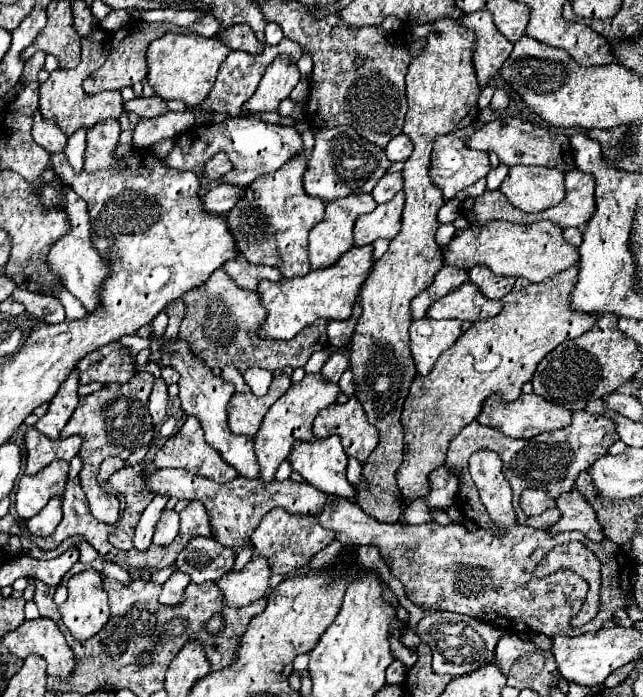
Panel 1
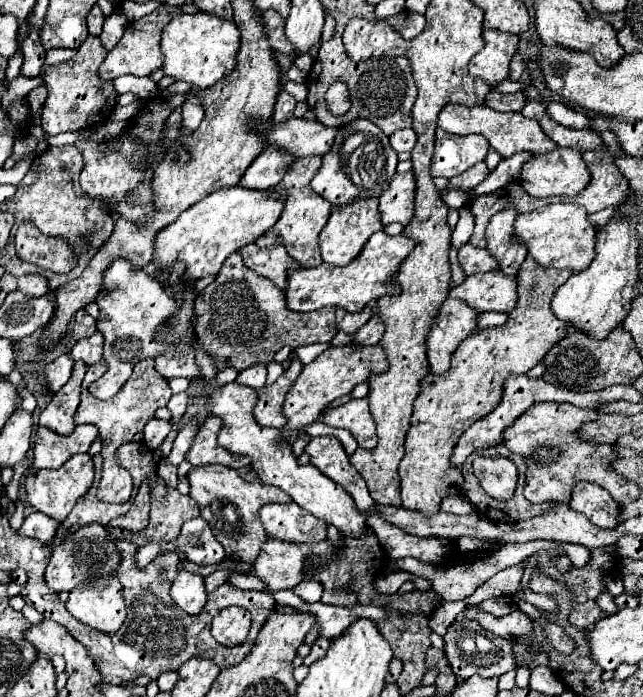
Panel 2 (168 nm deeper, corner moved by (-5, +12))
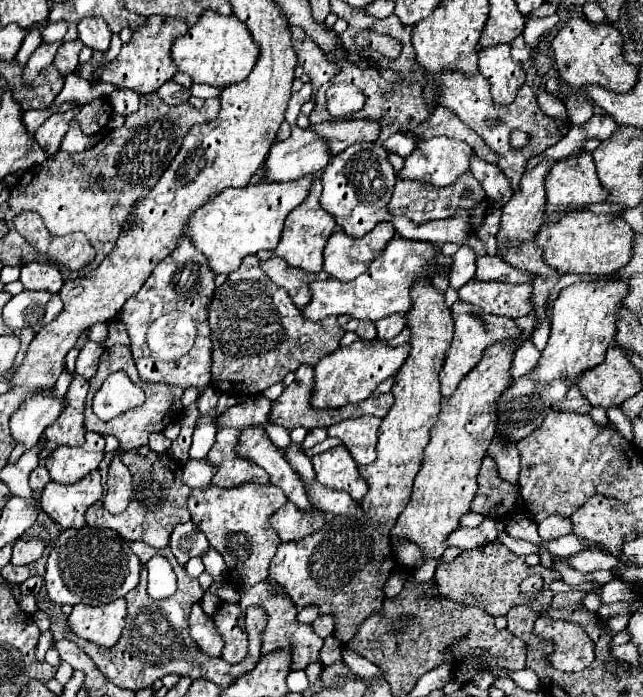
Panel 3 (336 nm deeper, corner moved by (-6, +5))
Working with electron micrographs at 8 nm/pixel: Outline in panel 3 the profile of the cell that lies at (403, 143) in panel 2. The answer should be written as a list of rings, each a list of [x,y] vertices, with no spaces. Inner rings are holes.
[[[395,133],[395,135],[391,135],[391,137],[383,143],[383,147],[385,147],[387,151],[391,151],[391,153],[397,153],[399,157],[407,157],[407,155],[411,155],[411,151],[413,151],[413,147],[415,147],[415,139],[413,139],[413,137],[407,137],[407,135],[403,135],[403,133]]]

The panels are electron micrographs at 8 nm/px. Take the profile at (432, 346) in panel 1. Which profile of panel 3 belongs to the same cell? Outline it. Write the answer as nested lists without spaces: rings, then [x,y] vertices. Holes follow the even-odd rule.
[[[457,301],[451,311],[453,311],[453,321],[455,321],[455,333],[453,333],[451,347],[447,351],[447,359],[445,359],[443,369],[439,373],[439,377],[441,377],[441,395],[443,397],[453,395],[459,381],[475,367],[475,363],[479,363],[485,349],[489,349],[495,343],[507,343],[507,341],[513,343],[521,335],[521,329],[515,325],[513,319],[483,313],[483,311],[479,311],[479,307],[469,305],[465,301]]]

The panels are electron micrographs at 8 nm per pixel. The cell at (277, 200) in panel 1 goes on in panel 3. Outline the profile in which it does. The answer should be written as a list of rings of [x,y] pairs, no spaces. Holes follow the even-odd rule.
[[[317,177],[311,185],[311,191],[309,191],[307,199],[287,215],[283,237],[281,237],[277,249],[257,253],[257,257],[261,261],[271,259],[271,257],[281,257],[291,267],[299,267],[299,269],[309,271],[309,273],[319,273],[321,271],[321,267],[323,267],[323,247],[325,247],[327,239],[331,237],[331,233],[335,231],[335,219],[319,205],[319,197],[321,197],[321,179]]]

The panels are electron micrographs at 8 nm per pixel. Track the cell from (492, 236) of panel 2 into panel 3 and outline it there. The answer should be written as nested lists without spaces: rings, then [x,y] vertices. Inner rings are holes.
[[[543,159],[539,161],[531,171],[523,173],[521,177],[521,187],[517,193],[513,193],[511,201],[503,207],[503,217],[501,217],[501,229],[499,229],[499,253],[503,253],[503,247],[507,241],[511,239],[519,239],[519,241],[531,241],[541,223],[543,223],[543,213],[545,213],[545,177],[549,173],[549,169],[557,163],[557,159]]]

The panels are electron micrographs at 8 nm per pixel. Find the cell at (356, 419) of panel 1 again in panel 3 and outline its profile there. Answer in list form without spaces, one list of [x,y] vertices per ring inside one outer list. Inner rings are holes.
[[[365,415],[359,419],[347,419],[337,425],[331,425],[329,437],[337,437],[343,441],[343,445],[351,451],[353,459],[359,465],[369,465],[375,461],[375,445],[377,445],[377,431],[379,431],[381,419],[373,415]]]

